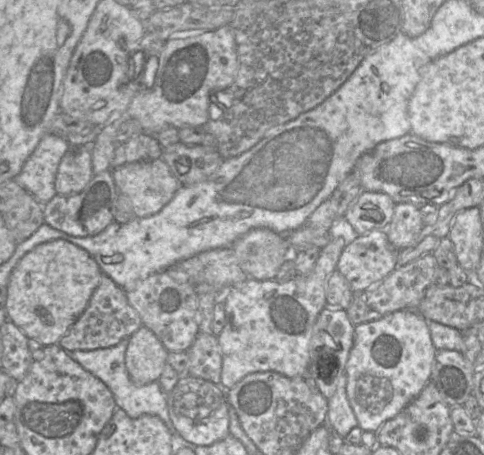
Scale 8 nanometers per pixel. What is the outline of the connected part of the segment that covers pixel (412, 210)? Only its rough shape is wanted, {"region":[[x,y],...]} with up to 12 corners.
{"region":[[395,205],[383,229],[402,250],[424,227],[420,207]]}

